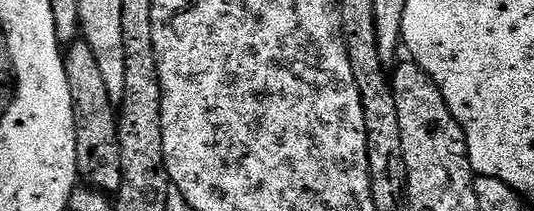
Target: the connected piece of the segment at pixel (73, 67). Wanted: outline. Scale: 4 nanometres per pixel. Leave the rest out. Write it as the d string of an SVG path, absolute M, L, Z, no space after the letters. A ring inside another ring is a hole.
M77 39L70 49L68 46L63 56L75 115L75 147L80 180L106 195L116 194L121 187L121 148L117 138L115 102L109 98L107 85L99 72L99 63L95 63L95 55L84 39Z

